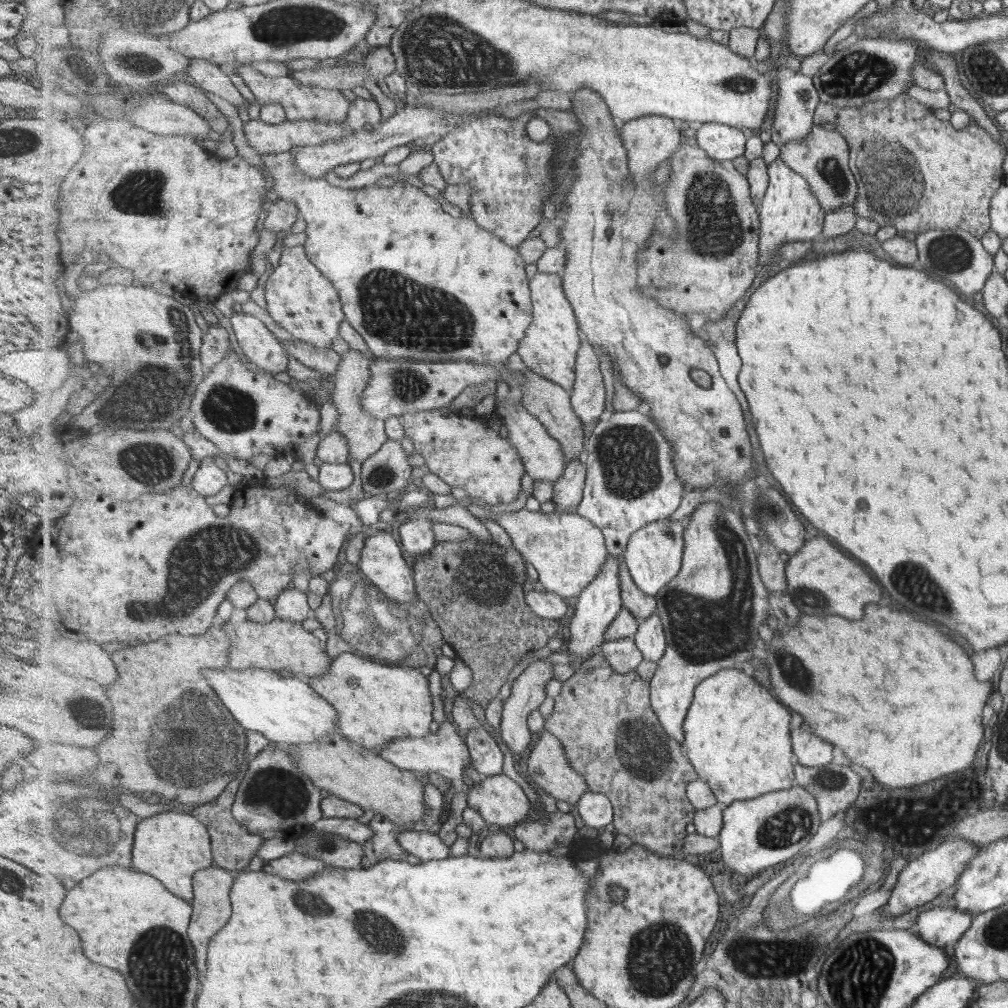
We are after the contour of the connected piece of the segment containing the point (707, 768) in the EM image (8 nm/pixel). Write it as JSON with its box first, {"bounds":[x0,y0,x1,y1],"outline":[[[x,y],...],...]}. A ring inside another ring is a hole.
{"bounds":[684,669,797,807],"outline":[[[737,669],[719,671],[697,686],[696,698],[685,719],[684,734],[685,753],[689,754],[699,778],[713,788],[723,807],[797,784],[789,710],[767,688],[757,684],[755,678],[741,678]]]}

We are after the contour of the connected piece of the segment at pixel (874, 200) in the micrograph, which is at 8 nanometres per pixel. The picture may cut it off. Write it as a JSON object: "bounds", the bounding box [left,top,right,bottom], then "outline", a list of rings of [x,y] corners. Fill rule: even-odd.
{"bounds":[843,92,1007,238],"outline":[[[906,92],[898,94],[893,100],[879,100],[864,107],[846,107],[843,110],[845,110],[845,116],[847,114],[853,116],[853,122],[849,126],[849,130],[853,132],[853,144],[849,144],[849,146],[852,155],[857,154],[855,162],[857,162],[859,172],[856,172],[855,176],[859,185],[859,193],[854,208],[859,216],[868,217],[880,225],[894,225],[899,234],[913,232],[916,235],[929,229],[961,229],[969,232],[971,236],[979,238],[985,231],[989,230],[989,207],[992,204],[993,194],[1003,182],[1003,164],[1007,154],[1006,146],[997,143],[984,128],[977,126],[977,124],[968,124],[964,128],[956,130],[949,121],[945,122],[945,120],[935,116],[933,108],[925,108],[925,104],[921,104],[921,100],[915,100],[915,98],[908,96]]]}

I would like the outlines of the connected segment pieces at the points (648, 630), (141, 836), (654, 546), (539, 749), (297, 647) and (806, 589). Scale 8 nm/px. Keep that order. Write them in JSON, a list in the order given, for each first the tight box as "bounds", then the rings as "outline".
[{"bounds":[633,612,668,663],"outline":[[[657,612],[639,625],[639,631],[633,636],[637,646],[644,654],[645,661],[659,663],[666,654],[668,645],[663,621]]]},{"bounds":[133,811,215,901],"outline":[[[177,811],[163,812],[143,819],[137,826],[137,840],[133,847],[133,864],[139,872],[157,876],[171,892],[186,901],[193,901],[195,888],[193,875],[207,867],[215,866],[212,837],[205,824],[191,814]]]},{"bounds":[623,519,685,597],"outline":[[[664,519],[647,524],[629,537],[623,556],[635,585],[645,594],[655,597],[680,574],[684,566],[684,528],[685,522]]]},{"bounds":[526,730,589,804],"outline":[[[543,730],[540,733],[540,739],[535,743],[532,751],[526,757],[527,773],[532,777],[535,783],[538,783],[545,791],[560,801],[565,800],[569,804],[580,802],[580,799],[589,789],[588,781],[583,774],[577,772],[569,764],[569,756],[565,750],[565,744],[551,732]]]},{"bounds":[225,618,331,678],"outline":[[[275,618],[268,623],[247,620],[240,624],[226,622],[225,630],[229,632],[231,653],[229,653],[228,668],[234,670],[248,670],[259,668],[263,670],[279,671],[287,675],[304,674],[309,678],[319,677],[331,668],[331,660],[325,653],[325,645],[315,634],[305,630],[303,623]]]},{"bounds":[786,536,883,620],"outline":[[[817,536],[807,540],[797,556],[790,556],[786,564],[789,594],[805,613],[813,616],[839,612],[839,616],[861,620],[863,608],[883,596],[883,588],[871,578],[871,574],[859,562],[847,558],[827,538]]]}]

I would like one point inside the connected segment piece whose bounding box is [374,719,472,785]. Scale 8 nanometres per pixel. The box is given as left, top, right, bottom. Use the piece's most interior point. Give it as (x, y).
(444, 752)

